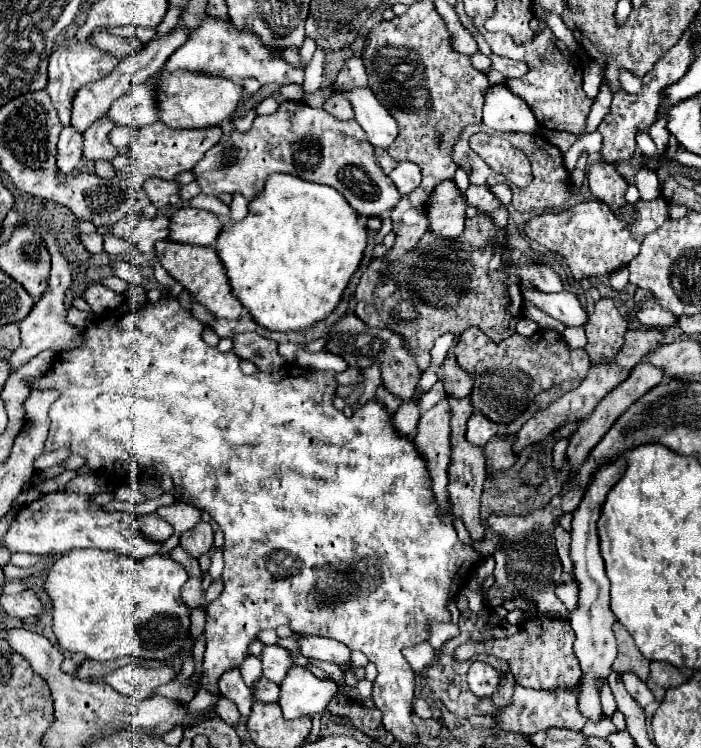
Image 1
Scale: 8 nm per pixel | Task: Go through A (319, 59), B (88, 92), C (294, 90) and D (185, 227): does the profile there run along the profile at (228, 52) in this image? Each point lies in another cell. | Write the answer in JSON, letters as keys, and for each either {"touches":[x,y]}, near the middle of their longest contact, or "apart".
{"A":{"touches":[304,75]},"B":{"touches":[174,51]},"C":{"touches":[290,83]},"D":"apart"}

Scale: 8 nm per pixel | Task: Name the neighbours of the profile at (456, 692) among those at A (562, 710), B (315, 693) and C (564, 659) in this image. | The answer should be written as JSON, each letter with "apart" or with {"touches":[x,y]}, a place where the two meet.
{"A":{"touches":[510,703]},"B":"apart","C":{"touches":[509,669]}}

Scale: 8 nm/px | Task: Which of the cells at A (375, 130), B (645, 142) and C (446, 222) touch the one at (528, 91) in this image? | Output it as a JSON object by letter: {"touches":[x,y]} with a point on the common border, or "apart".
{"A":"apart","B":"apart","C":"apart"}

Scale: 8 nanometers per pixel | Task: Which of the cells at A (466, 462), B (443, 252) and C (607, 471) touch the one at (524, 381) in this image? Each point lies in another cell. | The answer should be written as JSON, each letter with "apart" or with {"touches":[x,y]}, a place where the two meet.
{"A":{"touches":[472,403]},"B":{"touches":[486,335]},"C":"apart"}

